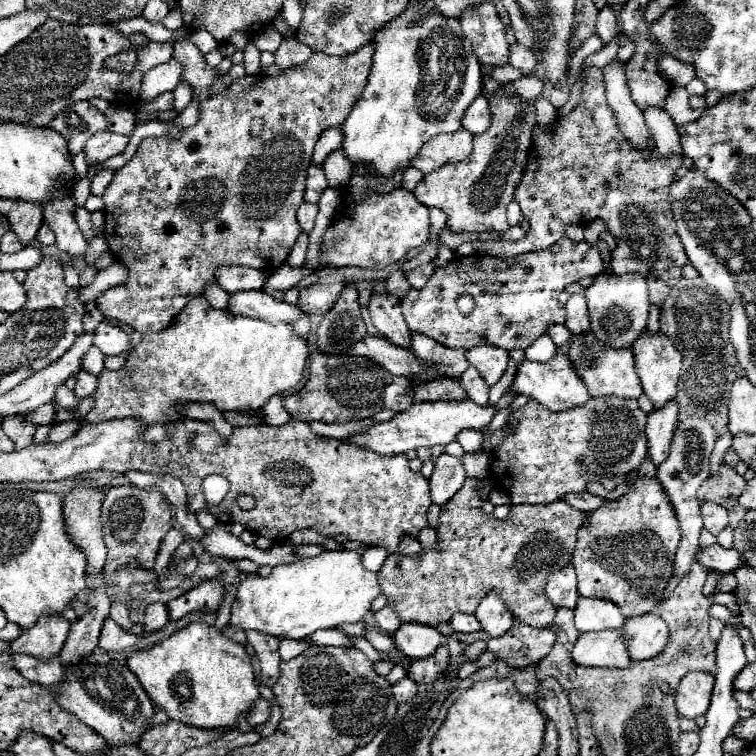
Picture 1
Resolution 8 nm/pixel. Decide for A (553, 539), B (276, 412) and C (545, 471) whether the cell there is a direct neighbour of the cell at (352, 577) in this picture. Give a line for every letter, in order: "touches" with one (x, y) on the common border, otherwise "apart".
A: touches (378, 582)
B: apart
C: apart

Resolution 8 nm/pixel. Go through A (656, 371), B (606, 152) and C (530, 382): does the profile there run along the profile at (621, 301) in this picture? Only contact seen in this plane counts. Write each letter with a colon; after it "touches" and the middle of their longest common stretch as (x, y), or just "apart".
A: touches (637, 336)
B: touches (627, 273)
C: apart

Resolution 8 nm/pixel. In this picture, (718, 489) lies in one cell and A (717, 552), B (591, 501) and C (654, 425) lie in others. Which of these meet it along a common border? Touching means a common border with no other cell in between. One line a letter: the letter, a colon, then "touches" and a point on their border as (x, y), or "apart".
A: apart
B: apart
C: apart

